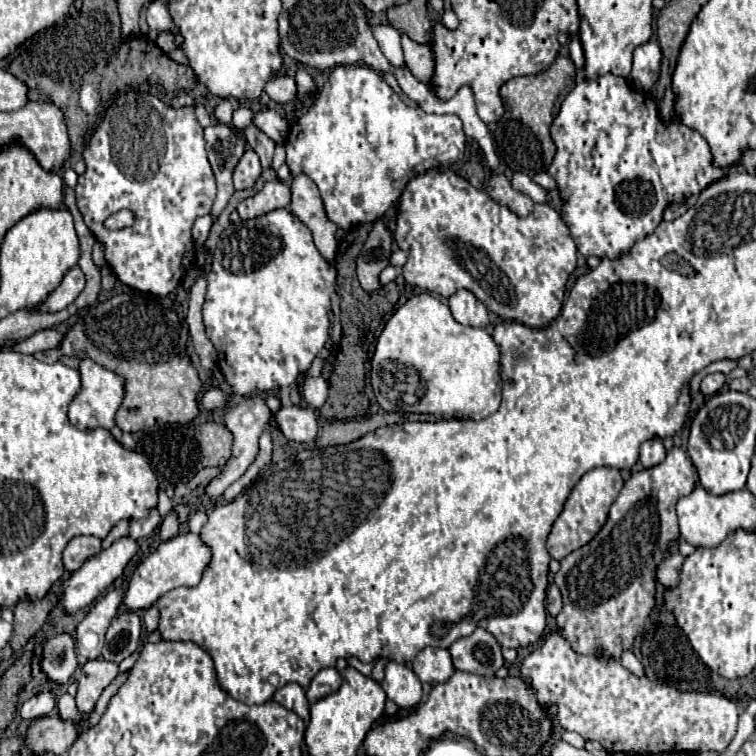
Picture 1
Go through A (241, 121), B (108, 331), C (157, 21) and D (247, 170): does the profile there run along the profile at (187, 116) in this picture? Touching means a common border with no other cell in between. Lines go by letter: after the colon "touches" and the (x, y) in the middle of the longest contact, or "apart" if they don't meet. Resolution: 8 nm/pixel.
A: apart
B: touches (148, 292)
C: apart
D: apart

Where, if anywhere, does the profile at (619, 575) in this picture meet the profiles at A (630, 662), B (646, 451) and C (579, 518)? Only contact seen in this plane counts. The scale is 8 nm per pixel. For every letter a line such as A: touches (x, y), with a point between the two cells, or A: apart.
A: touches (623, 650)
B: touches (659, 463)
C: touches (602, 526)

